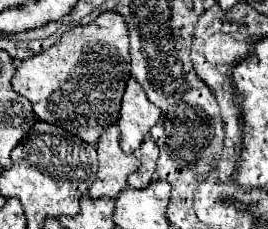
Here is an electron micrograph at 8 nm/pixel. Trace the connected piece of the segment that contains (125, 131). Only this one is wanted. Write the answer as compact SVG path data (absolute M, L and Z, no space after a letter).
M130 78L124 98L122 98L122 108L120 108L120 118L118 118L118 128L120 128L120 146L126 154L136 152L142 142L148 138L150 128L160 120L160 108L154 106L142 86Z

